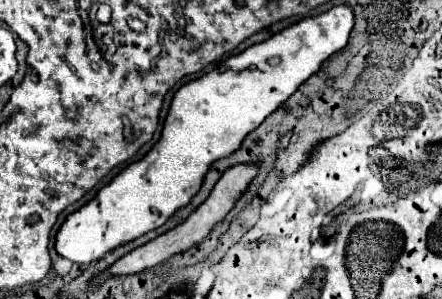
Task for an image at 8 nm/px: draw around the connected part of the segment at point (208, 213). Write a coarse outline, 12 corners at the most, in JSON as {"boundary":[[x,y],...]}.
{"boundary":[[257,165],[227,169],[181,225],[105,271],[131,275],[191,249],[231,211]]}

